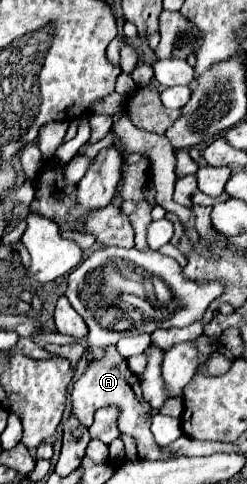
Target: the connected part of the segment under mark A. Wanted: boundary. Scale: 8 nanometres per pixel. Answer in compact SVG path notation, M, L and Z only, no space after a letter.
M107 346L105 348L105 356L93 360L85 374L75 382L73 386L73 414L81 420L81 424L85 424L87 428L93 423L93 414L97 408L115 404L121 408L119 414L119 430L123 434L129 434L137 440L137 450L139 450L139 458L145 460L157 460L157 458L171 458L167 454L163 454L159 450L159 446L155 444L155 438L149 430L151 418L149 418L149 406L147 402L141 398L139 394L139 378L127 368L127 360L117 352L115 346Z

